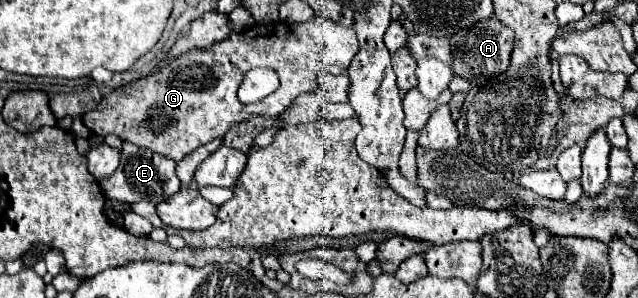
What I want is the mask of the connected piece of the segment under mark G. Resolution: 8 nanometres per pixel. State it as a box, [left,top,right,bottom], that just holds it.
[83,16,359,162]

